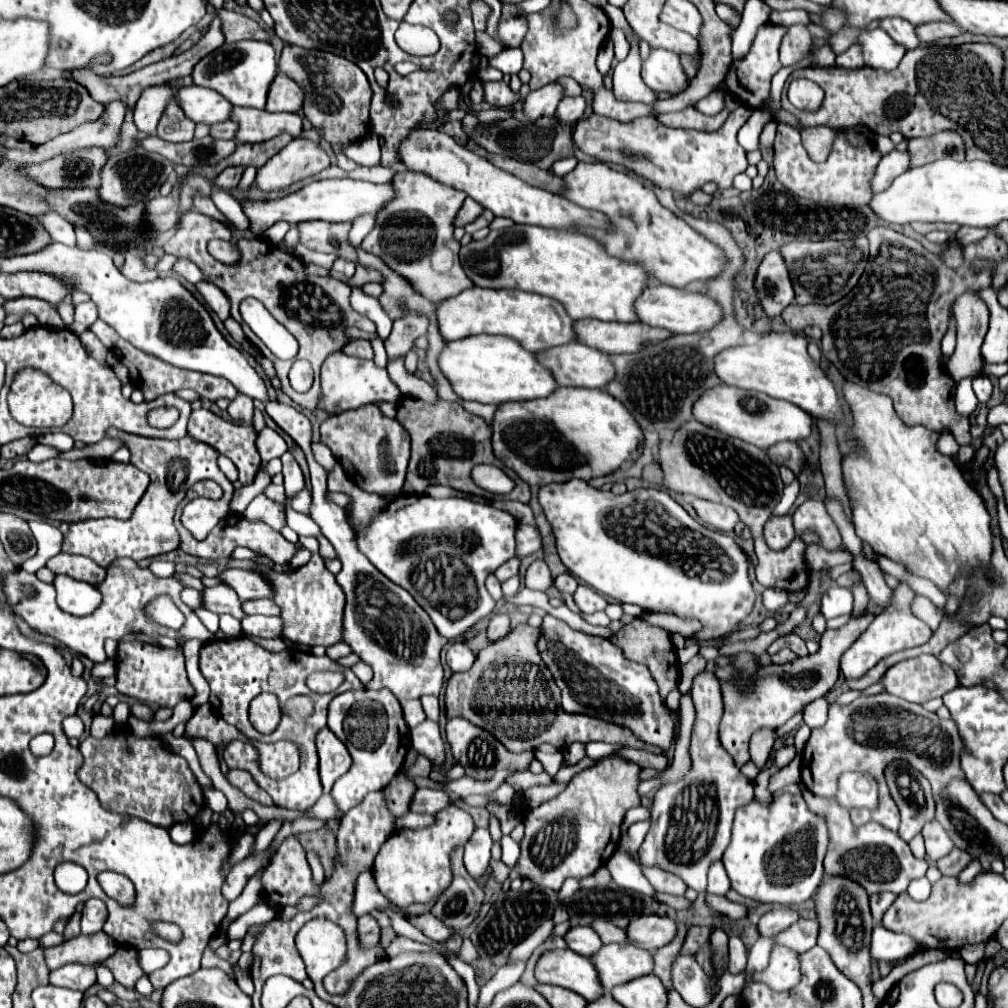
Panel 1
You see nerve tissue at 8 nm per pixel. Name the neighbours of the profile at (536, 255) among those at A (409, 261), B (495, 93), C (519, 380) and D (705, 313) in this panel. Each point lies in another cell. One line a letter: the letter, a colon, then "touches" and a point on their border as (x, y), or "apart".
A: touches (462, 268)
B: apart
C: apart
D: touches (637, 298)

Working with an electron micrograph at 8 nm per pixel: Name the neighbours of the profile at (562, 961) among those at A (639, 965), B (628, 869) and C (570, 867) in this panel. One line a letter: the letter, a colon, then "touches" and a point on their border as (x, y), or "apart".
A: touches (597, 974)
B: apart
C: apart

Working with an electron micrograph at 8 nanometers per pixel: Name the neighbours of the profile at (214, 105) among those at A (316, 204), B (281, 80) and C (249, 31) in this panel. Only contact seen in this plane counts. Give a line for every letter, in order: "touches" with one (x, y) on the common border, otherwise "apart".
A: apart
B: apart
C: apart

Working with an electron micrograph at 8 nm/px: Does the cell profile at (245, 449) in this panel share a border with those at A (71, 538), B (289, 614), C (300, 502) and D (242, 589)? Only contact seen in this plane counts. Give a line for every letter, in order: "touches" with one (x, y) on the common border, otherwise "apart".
A: touches (203, 442)
B: apart
C: apart
D: apart

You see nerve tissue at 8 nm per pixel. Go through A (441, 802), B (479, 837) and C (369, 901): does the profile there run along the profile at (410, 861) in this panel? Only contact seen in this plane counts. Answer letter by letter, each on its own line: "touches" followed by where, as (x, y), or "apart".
A: touches (442, 809)
B: touches (469, 838)
C: touches (380, 891)

